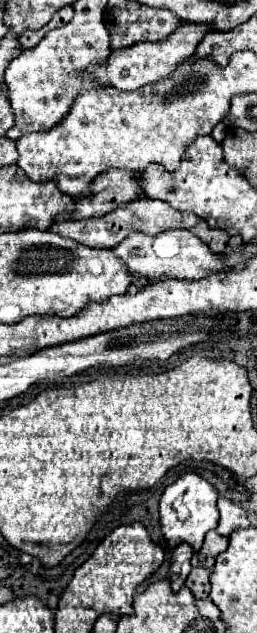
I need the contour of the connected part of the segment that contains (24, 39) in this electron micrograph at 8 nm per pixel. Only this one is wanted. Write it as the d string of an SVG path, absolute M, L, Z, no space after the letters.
M26 29L26 31L18 37L18 43L22 45L22 49L28 49L28 47L34 47L42 37L44 37L42 29L38 29L38 31L30 31L30 29Z

